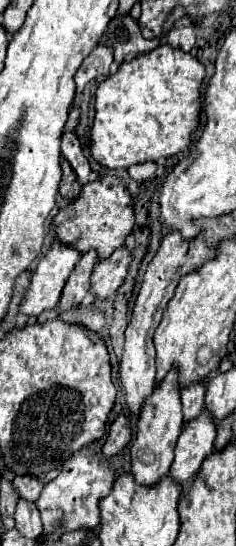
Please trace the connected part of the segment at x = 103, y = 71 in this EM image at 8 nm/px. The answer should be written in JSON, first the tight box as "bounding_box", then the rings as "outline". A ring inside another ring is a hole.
{"bounding_box":[71,40,113,109],"outline":[[[99,40],[95,44],[95,48],[91,50],[91,54],[83,60],[83,64],[79,66],[77,74],[75,74],[76,95],[72,102],[71,109],[80,104],[80,96],[83,86],[93,80],[93,78],[101,78],[101,76],[109,76],[111,74],[111,64],[113,64],[113,50],[109,46],[105,46],[103,40]]]}

